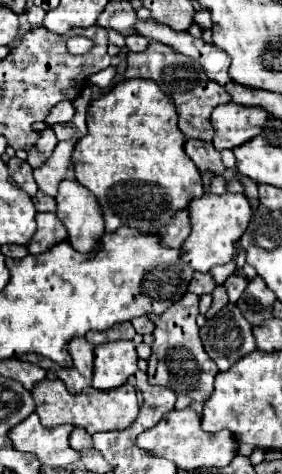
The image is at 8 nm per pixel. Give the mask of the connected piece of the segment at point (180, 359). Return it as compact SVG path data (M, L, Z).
M184 294L180 300L172 302L164 314L148 314L148 318L156 326L152 332L154 342L152 356L148 360L148 382L152 386L168 386L176 394L190 396L194 402L206 402L214 390L218 366L204 352L196 316L198 316L196 294Z

